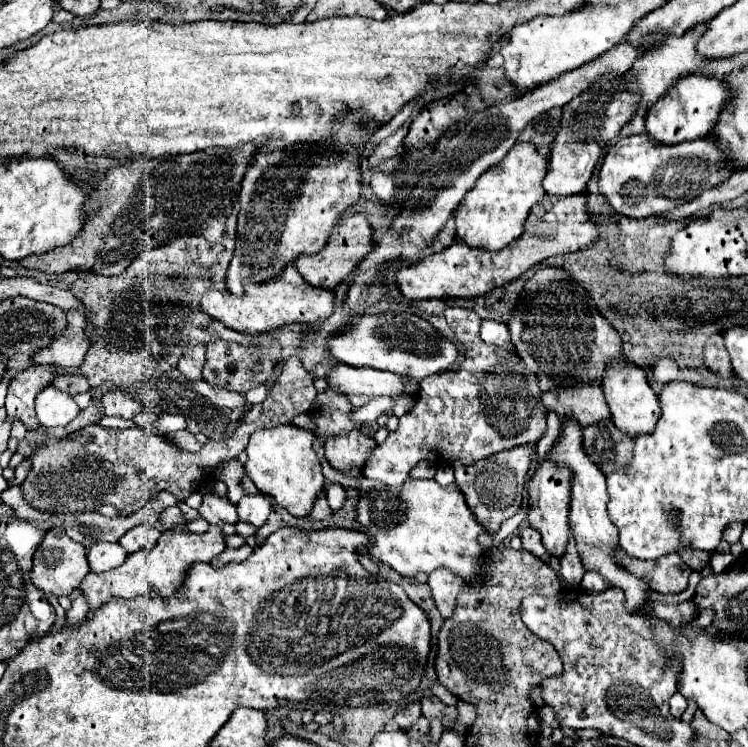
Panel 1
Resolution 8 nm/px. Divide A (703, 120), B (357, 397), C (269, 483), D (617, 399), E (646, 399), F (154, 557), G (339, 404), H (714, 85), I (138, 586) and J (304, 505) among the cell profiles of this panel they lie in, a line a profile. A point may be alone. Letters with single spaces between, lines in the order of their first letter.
A H
B
C J
D E
F I
G

